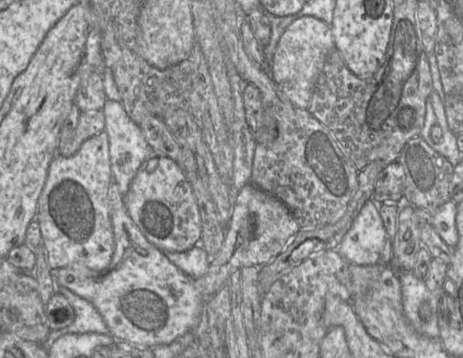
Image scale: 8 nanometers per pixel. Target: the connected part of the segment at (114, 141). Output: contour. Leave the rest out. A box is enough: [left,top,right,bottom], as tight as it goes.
[102,99,152,196]

